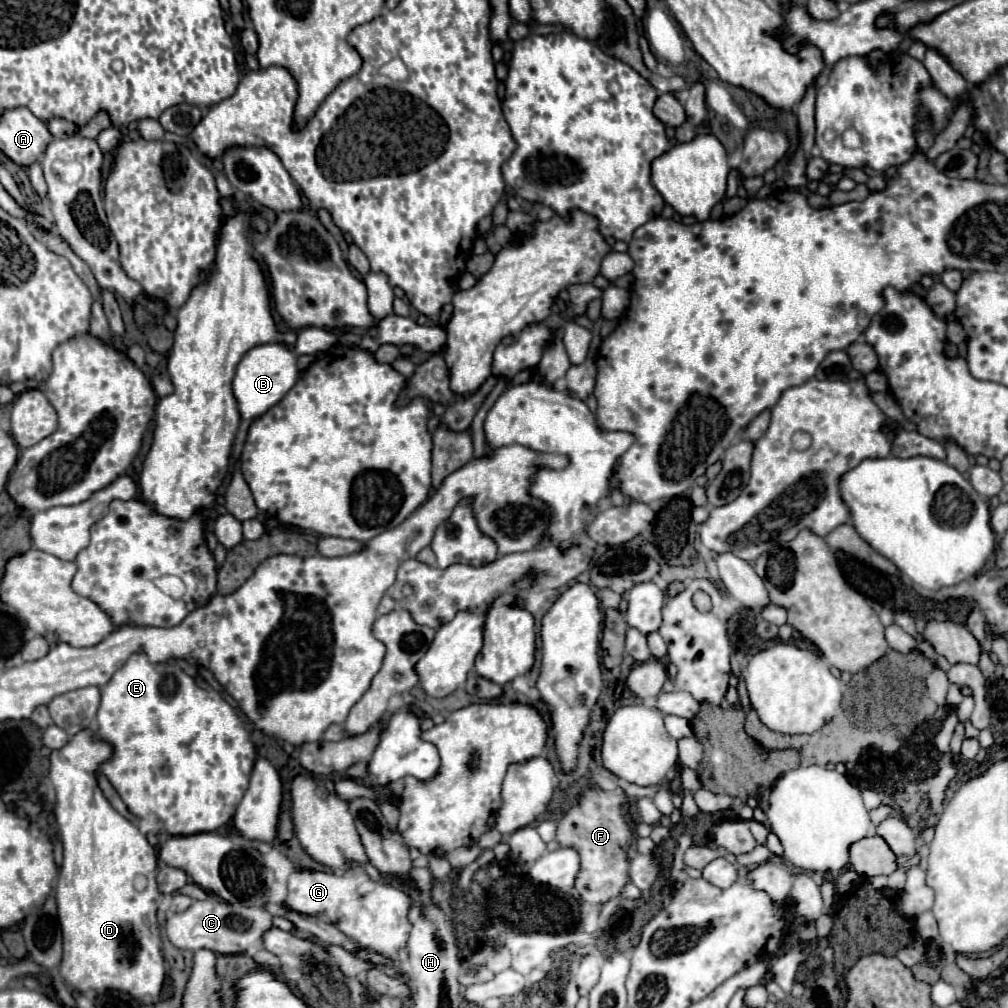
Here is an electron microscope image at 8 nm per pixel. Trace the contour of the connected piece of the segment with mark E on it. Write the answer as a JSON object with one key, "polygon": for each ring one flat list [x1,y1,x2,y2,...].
{"polygon":[[132,654,102,690,96,720,96,734,114,746,114,756,102,764,102,774,140,820,172,836,184,836,214,832,234,816,248,790,256,748,236,710,216,690,202,690,174,662,152,664,144,654]]}

